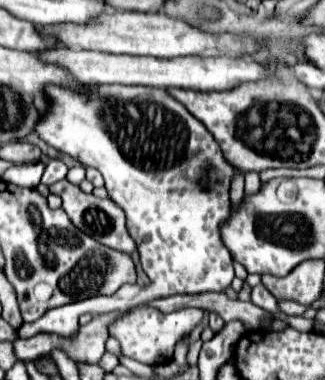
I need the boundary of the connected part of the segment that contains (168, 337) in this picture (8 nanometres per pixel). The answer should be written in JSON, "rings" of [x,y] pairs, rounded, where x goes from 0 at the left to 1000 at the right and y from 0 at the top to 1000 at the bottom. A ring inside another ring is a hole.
{"rings":[[[431,805],[412,811],[406,821],[394,821],[388,832],[375,832],[363,847],[351,847],[338,858],[338,884],[351,884],[369,900],[369,926],[394,942],[412,942],[437,958],[511,958],[529,947],[529,926],[542,900],[585,879],[585,868],[597,868],[628,837],[628,816],[615,811],[566,811],[566,816],[542,816],[523,826],[498,826],[492,816],[455,811],[455,805]]]}

